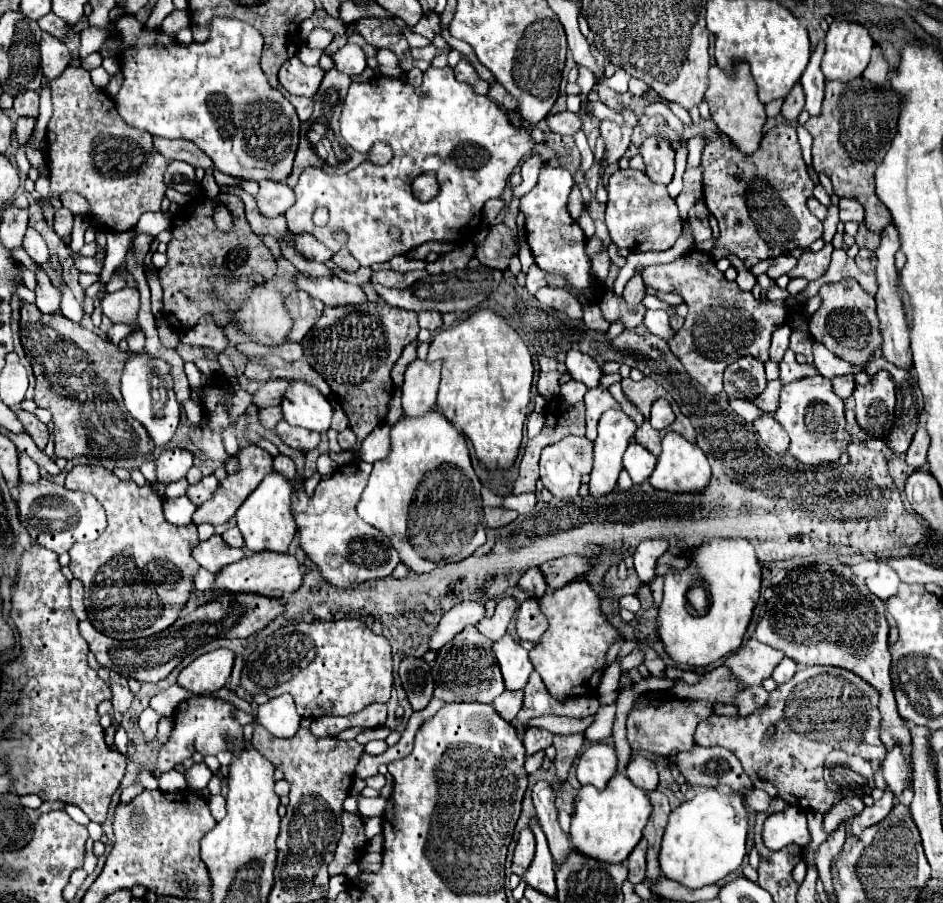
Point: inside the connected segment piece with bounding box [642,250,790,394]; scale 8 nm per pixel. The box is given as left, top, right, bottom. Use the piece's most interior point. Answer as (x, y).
(723, 323)

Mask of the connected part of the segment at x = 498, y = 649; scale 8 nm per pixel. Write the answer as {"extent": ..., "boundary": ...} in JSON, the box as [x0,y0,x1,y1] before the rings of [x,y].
{"extent":[494,634,534,690],"boundary":[[[506,634],[502,640],[494,642],[494,654],[498,658],[506,690],[522,690],[534,670],[528,660],[528,652],[510,634]]]}

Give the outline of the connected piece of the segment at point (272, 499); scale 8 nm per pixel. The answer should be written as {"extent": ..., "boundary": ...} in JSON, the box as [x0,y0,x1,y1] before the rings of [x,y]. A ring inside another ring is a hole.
{"extent":[236,474,296,554],"boundary":[[[270,474],[238,508],[236,522],[250,552],[264,552],[264,550],[278,554],[288,552],[288,546],[296,534],[296,522],[290,514],[290,496],[292,496],[292,484],[278,474]]]}

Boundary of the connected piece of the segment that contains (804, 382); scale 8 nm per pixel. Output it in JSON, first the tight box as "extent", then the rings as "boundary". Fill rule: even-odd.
{"extent":[774,376,850,466],"boundary":[[[808,376],[808,378],[800,378],[794,380],[790,384],[786,384],[780,392],[780,404],[778,410],[774,412],[774,420],[782,424],[782,428],[788,432],[790,436],[790,454],[806,464],[806,466],[828,466],[828,464],[838,464],[844,466],[850,462],[848,458],[848,432],[846,432],[846,418],[844,418],[844,400],[838,398],[832,392],[830,380],[822,378],[822,376]]]}

